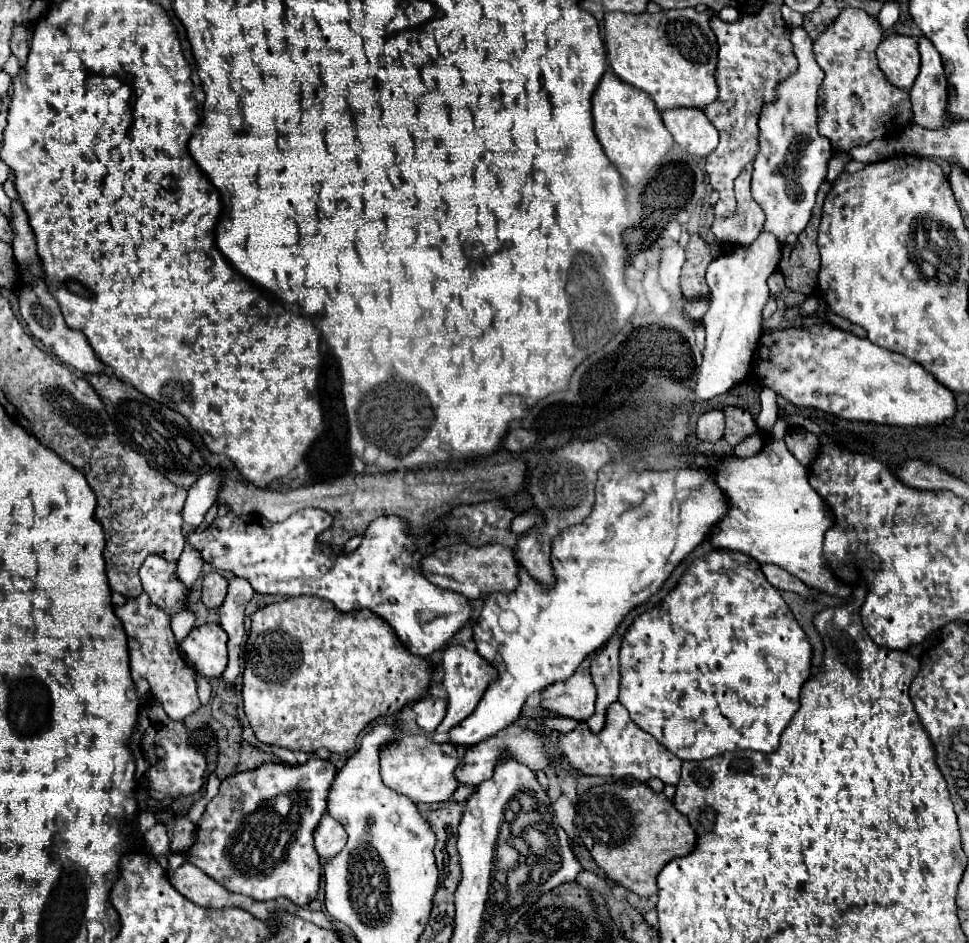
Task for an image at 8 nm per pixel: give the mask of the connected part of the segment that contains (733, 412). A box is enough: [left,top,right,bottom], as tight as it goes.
[723,406,759,446]

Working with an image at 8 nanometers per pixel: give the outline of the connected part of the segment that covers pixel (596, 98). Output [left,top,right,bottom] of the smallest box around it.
[593,70,673,186]

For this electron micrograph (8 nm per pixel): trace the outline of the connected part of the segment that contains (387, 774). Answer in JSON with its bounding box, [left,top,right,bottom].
[379,734,461,802]

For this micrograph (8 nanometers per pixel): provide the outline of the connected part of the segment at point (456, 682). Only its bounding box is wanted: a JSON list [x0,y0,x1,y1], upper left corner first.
[437,644,495,732]

